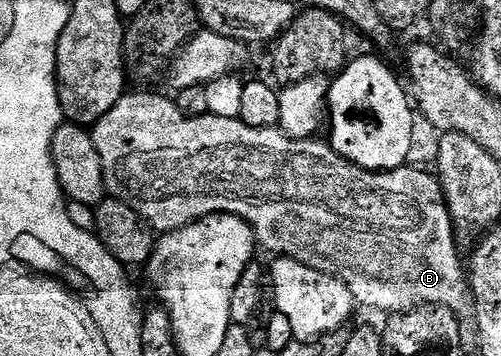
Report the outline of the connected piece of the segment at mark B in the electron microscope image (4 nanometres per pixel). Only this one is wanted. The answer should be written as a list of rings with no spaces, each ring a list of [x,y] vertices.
[[[133,92],[122,96],[120,102],[111,106],[103,118],[99,118],[92,125],[95,150],[99,150],[99,162],[103,162],[103,182],[105,191],[112,199],[121,200],[131,210],[141,215],[154,233],[164,234],[174,232],[183,226],[193,224],[202,216],[211,216],[214,212],[233,212],[240,204],[249,200],[249,212],[247,219],[253,226],[257,243],[263,249],[274,252],[272,255],[287,260],[298,260],[307,266],[311,266],[320,272],[326,272],[328,276],[339,278],[351,290],[354,301],[358,305],[366,304],[369,308],[382,308],[385,312],[397,312],[405,314],[416,304],[446,304],[449,308],[457,308],[461,303],[468,301],[471,296],[470,283],[467,279],[467,268],[457,257],[457,240],[453,237],[455,232],[454,220],[449,216],[448,206],[445,204],[444,194],[441,192],[441,184],[438,177],[432,171],[422,170],[420,167],[406,166],[396,168],[390,172],[368,172],[366,168],[360,168],[347,158],[343,158],[328,143],[320,139],[294,140],[293,137],[276,128],[252,128],[238,118],[219,118],[218,116],[184,116],[179,110],[176,99],[165,96],[156,96],[153,92]]]

